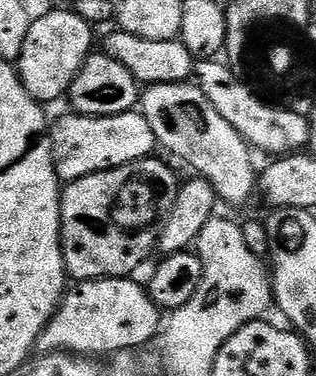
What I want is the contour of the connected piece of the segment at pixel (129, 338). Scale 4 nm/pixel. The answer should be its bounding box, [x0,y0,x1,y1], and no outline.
[35,277,162,359]

